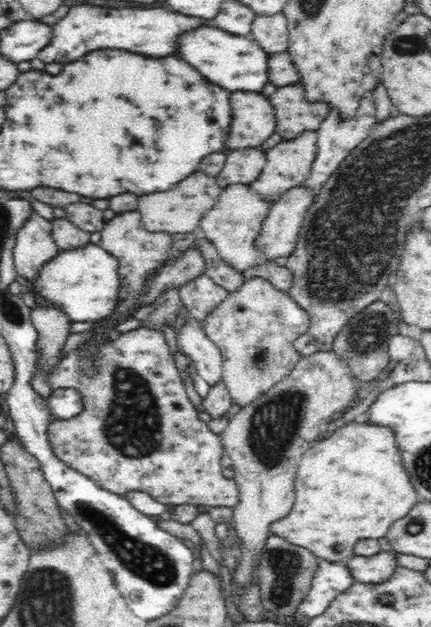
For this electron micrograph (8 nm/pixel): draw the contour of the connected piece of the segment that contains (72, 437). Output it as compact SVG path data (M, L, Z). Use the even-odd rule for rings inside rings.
M145 326L120 333L115 342L101 346L95 377L80 374L80 356L81 350L71 350L55 370L45 375L51 390L72 388L81 395L83 403L79 414L68 419L57 418L48 426L48 440L63 464L84 474L103 490L122 496L131 491L146 492L162 504L193 504L203 510L209 507L232 509L241 503L237 481L223 476L221 458L226 455L223 437L199 418L199 410L187 396L175 355L163 333Z

